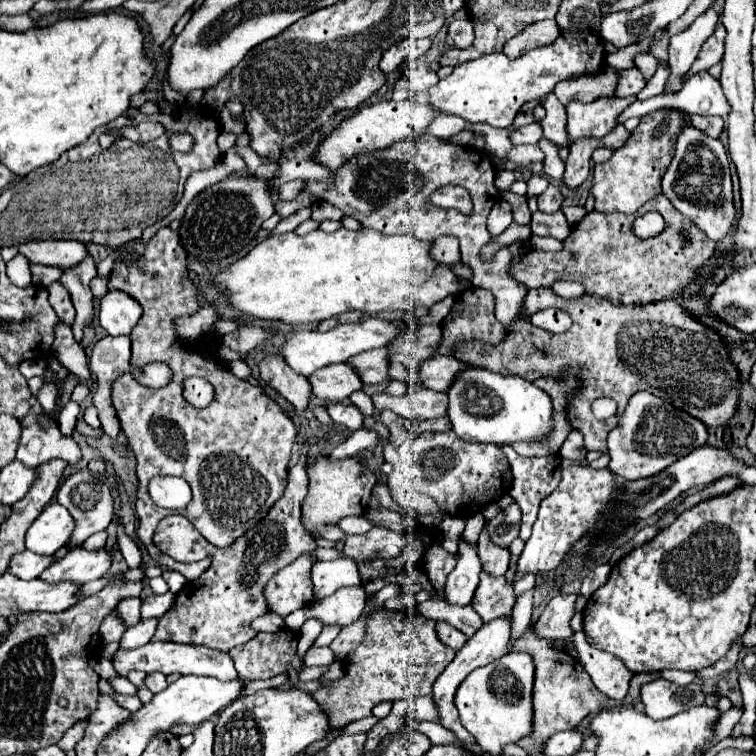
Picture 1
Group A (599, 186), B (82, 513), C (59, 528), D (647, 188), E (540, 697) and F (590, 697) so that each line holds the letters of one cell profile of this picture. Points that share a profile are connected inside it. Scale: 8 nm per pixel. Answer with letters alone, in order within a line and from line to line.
A D
B
C
E F

